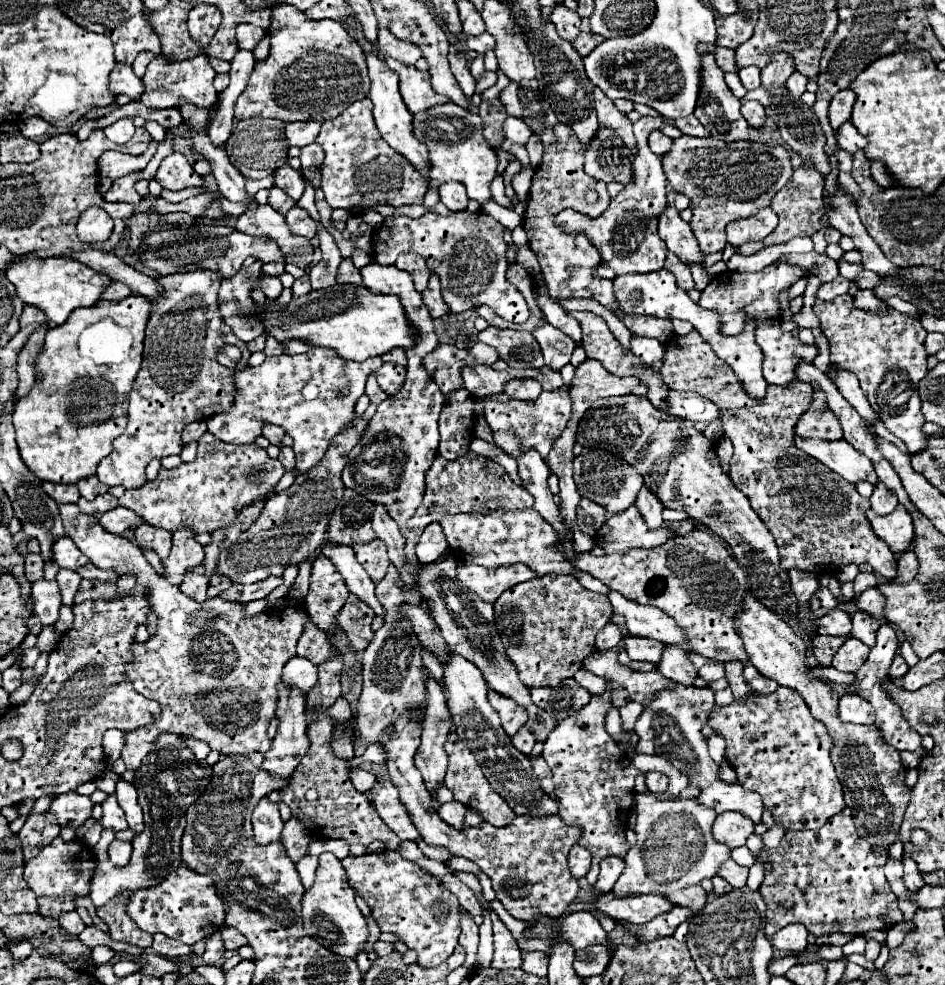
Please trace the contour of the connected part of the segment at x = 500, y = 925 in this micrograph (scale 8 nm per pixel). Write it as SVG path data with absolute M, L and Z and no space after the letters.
M477 895L477 901L489 909L493 919L493 959L491 967L495 969L509 969L509 967L521 967L521 951L517 947L517 941L513 939L511 931L505 927L505 923L499 919L499 915L489 907L489 901L483 895Z

